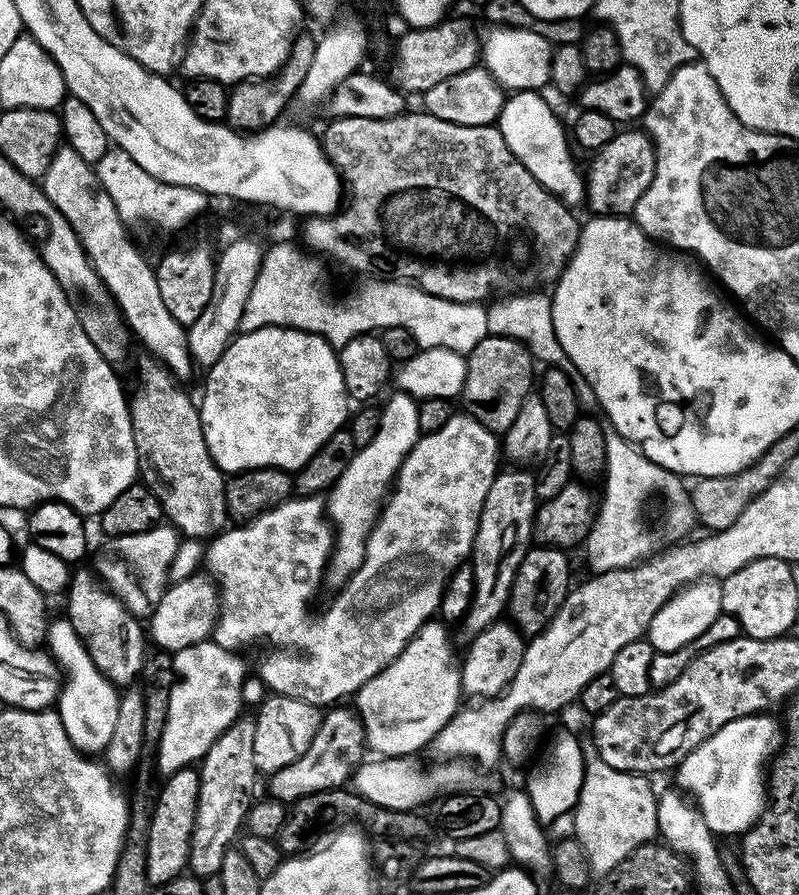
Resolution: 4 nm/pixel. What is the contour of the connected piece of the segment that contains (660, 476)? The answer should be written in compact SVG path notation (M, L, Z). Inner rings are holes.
M603 429L605 436L606 465L604 477L604 502L599 503L592 528L584 543L591 573L609 572L614 569L630 568L655 553L656 548L671 546L685 541L698 526L697 514L685 479L679 473L666 471L650 462L635 445L622 439L616 429ZM662 490L663 496L674 510L665 516L662 528L656 532L644 532L642 506L648 494Z

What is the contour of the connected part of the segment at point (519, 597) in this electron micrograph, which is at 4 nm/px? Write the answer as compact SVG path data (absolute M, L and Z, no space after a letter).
M547 546L529 547L528 553L522 558L518 570L514 574L512 589L508 595L507 615L512 615L512 620L517 629L525 637L532 638L544 631L555 617L556 611L568 596L568 560L563 551Z

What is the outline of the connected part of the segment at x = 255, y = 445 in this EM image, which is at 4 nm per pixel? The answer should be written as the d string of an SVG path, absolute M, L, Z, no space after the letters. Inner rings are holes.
M273 326L270 328L259 328L253 332L240 332L235 338L228 341L220 359L216 360L207 369L208 381L204 384L204 397L199 398L200 421L204 431L204 441L210 450L212 460L218 465L221 472L225 474L239 474L251 472L254 468L283 468L285 470L299 470L311 456L332 437L335 432L341 431L349 419L348 404L350 397L346 390L346 382L342 378L342 366L337 349L329 344L322 336L316 336L312 332L304 332L301 328L285 328Z

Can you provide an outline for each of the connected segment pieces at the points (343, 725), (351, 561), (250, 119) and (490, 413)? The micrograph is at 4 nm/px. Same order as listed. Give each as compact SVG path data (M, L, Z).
M337 707L335 710L332 710L332 711L337 710L337 712L332 712L329 714L329 716L327 713L327 715L325 715L323 717L323 719L321 719L320 729L318 729L316 731L316 733L314 734L314 742L310 742L310 746L306 750L306 754L302 754L302 758L298 758L294 762L290 762L290 766L286 766L282 770L278 770L277 772L271 773L269 780L272 780L272 781L270 781L268 784L269 790L272 791L272 792L269 792L271 799L273 799L275 801L281 801L281 802L288 802L288 800L289 800L289 802L295 802L297 800L301 800L303 796L309 796L310 794L314 794L315 792L326 792L326 791L328 791L329 788L335 788L341 782L347 781L349 779L349 777L351 777L351 775L352 775L354 769L357 767L357 765L359 765L361 763L361 761L363 761L365 759L366 741L364 739L364 727L362 727L362 725L360 724L359 716L356 715L355 711L353 711L353 709L351 707L340 708L340 709L339 708L340 707Z
M397 391L395 395L389 398L388 405L383 405L380 428L376 431L375 438L357 451L326 496L326 516L331 527L336 527L336 549L332 552L328 576L336 586L343 585L348 577L359 570L360 563L364 561L368 535L382 511L390 485L400 472L404 459L422 435L418 426L420 410L417 401L405 392Z
M297 35L288 53L288 60L271 78L257 78L235 85L229 91L227 123L240 132L253 132L273 125L286 104L297 95L302 80L306 78L317 41L312 36Z
M484 336L482 342L478 342L478 346L474 346L474 350L467 353L466 356L466 378L464 379L462 401L464 400L465 406L468 407L465 408L467 415L482 422L482 426L486 426L488 431L493 434L507 432L508 427L514 422L518 410L533 391L532 364L534 365L533 355L519 339L506 336Z

